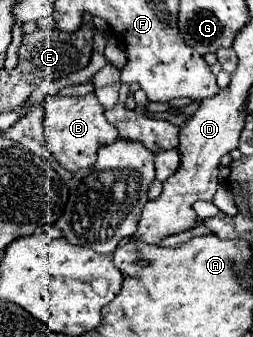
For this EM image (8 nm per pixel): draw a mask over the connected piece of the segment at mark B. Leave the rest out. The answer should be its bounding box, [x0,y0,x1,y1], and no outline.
[44,93,118,173]

